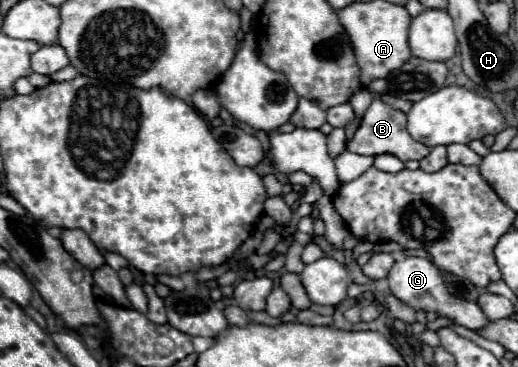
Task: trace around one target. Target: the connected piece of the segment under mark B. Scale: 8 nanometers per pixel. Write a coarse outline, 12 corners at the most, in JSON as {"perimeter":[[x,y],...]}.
{"perimeter":[[374,97],[346,149],[420,161],[406,113]]}

